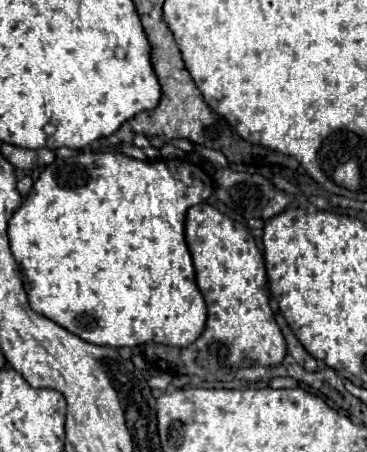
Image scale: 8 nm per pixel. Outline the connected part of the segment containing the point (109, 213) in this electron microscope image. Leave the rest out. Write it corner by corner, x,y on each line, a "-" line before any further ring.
80,150
72,158
58,158
50,166
44,168
40,178
34,182
28,198
22,202
22,206
14,212
14,216
8,220
8,238
10,238
10,248
14,254
14,260
18,262
24,280
26,280
26,294
30,306
50,318
52,322
60,324
68,332
80,336
82,340
98,346
110,346
110,348
136,348
146,342
156,342
156,344
168,344
168,346
190,346
204,330
206,326
206,302
196,286
196,276
194,276
194,266
190,258
190,250
186,246
184,238
184,222
186,222
186,212
190,206
202,204
210,198
214,192
212,180
194,164
188,160
158,160
158,162
142,162
134,160
128,156
122,156
118,152
92,152
92,150

